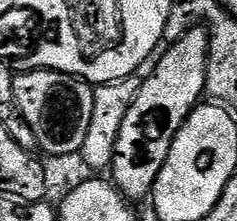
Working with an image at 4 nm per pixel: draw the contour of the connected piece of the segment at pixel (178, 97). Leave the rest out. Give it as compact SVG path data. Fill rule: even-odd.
M204 27L187 29L179 34L176 41L168 50L165 48L159 54L160 62L152 69L152 74L145 76L141 89L122 120L121 130L118 131L117 146L114 147L113 161L110 166L110 180L129 202L137 203L149 196L158 179L158 171L162 171L162 163L166 163L166 155L170 155L170 147L174 143L174 135L184 126L184 121L205 96L206 63L208 62L208 30Z

